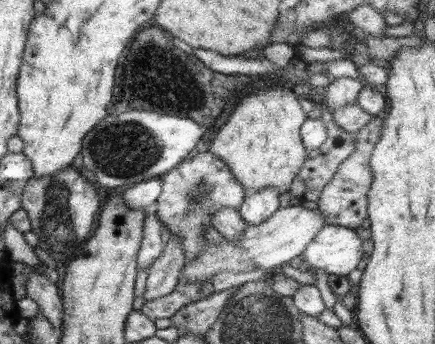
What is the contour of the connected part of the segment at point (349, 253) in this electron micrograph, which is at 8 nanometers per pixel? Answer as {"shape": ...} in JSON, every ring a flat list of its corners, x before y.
{"shape":[[325,225,303,254,305,266,321,268,330,275,347,276,358,269,365,252,363,239,355,230]]}

